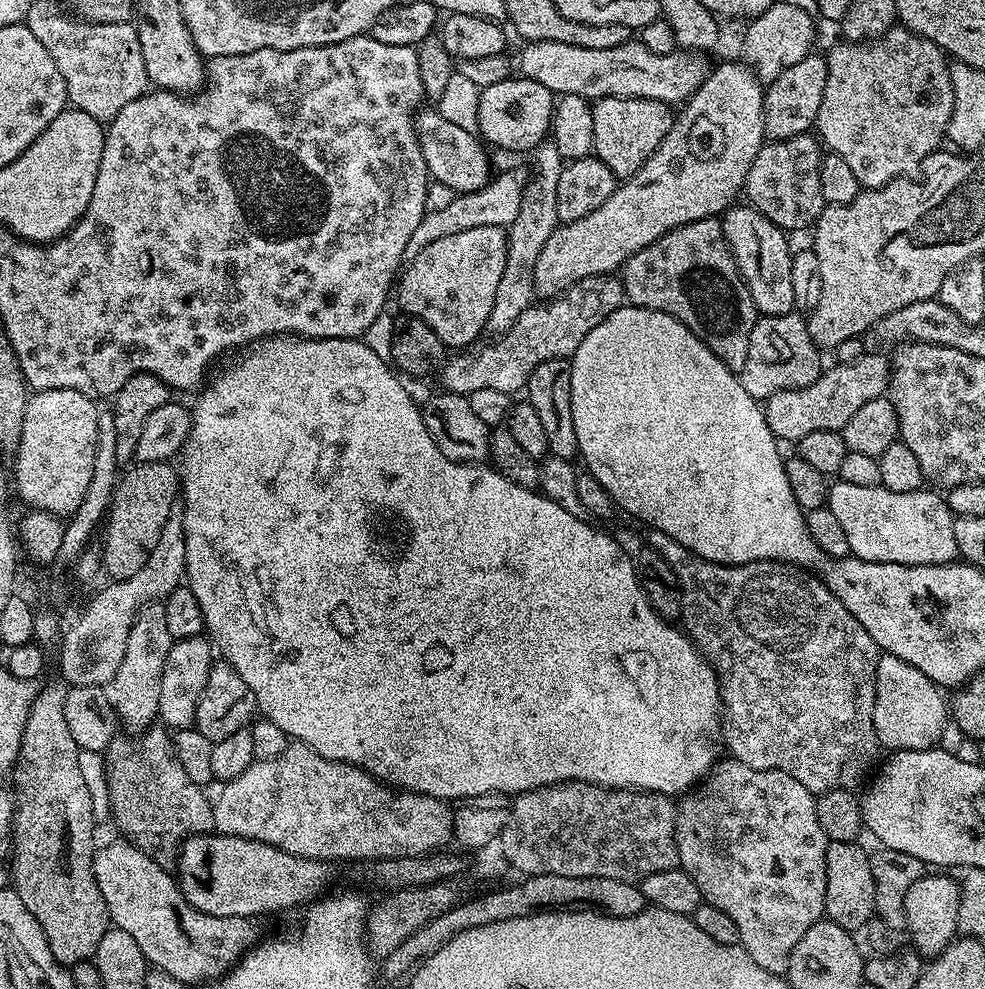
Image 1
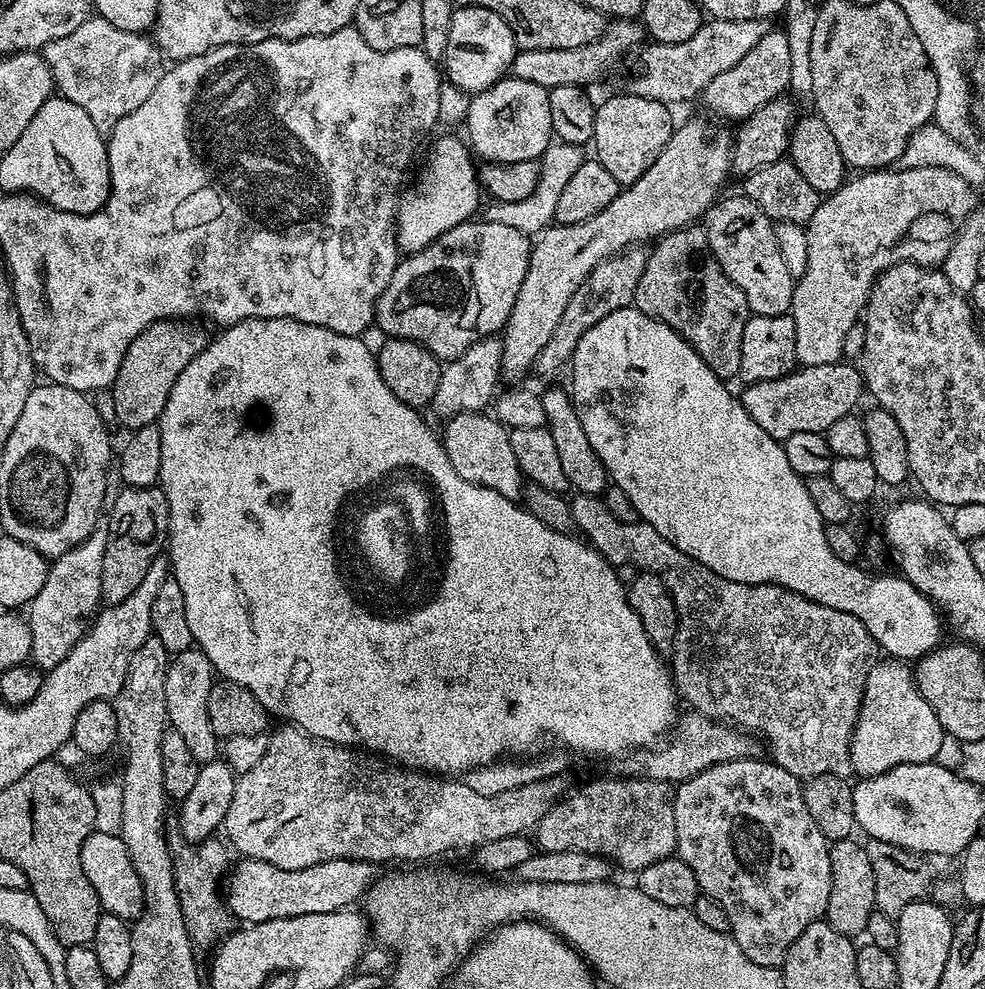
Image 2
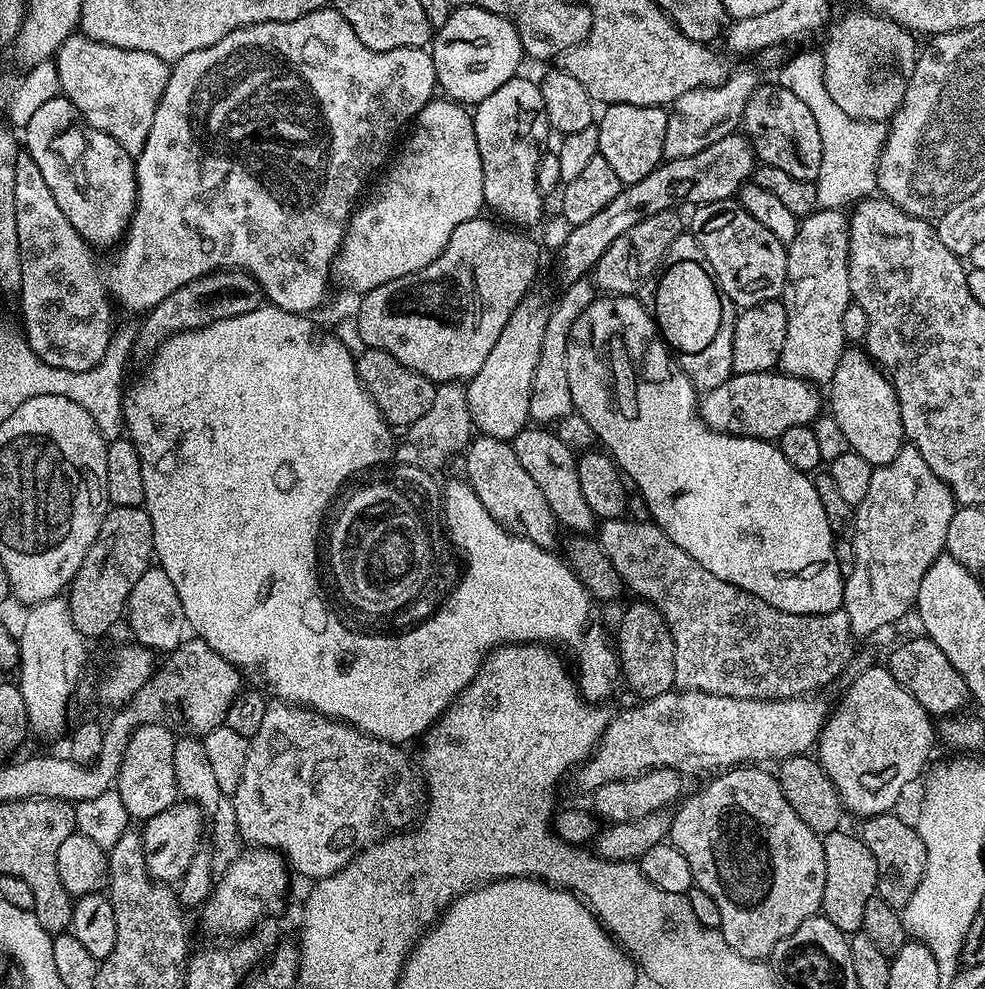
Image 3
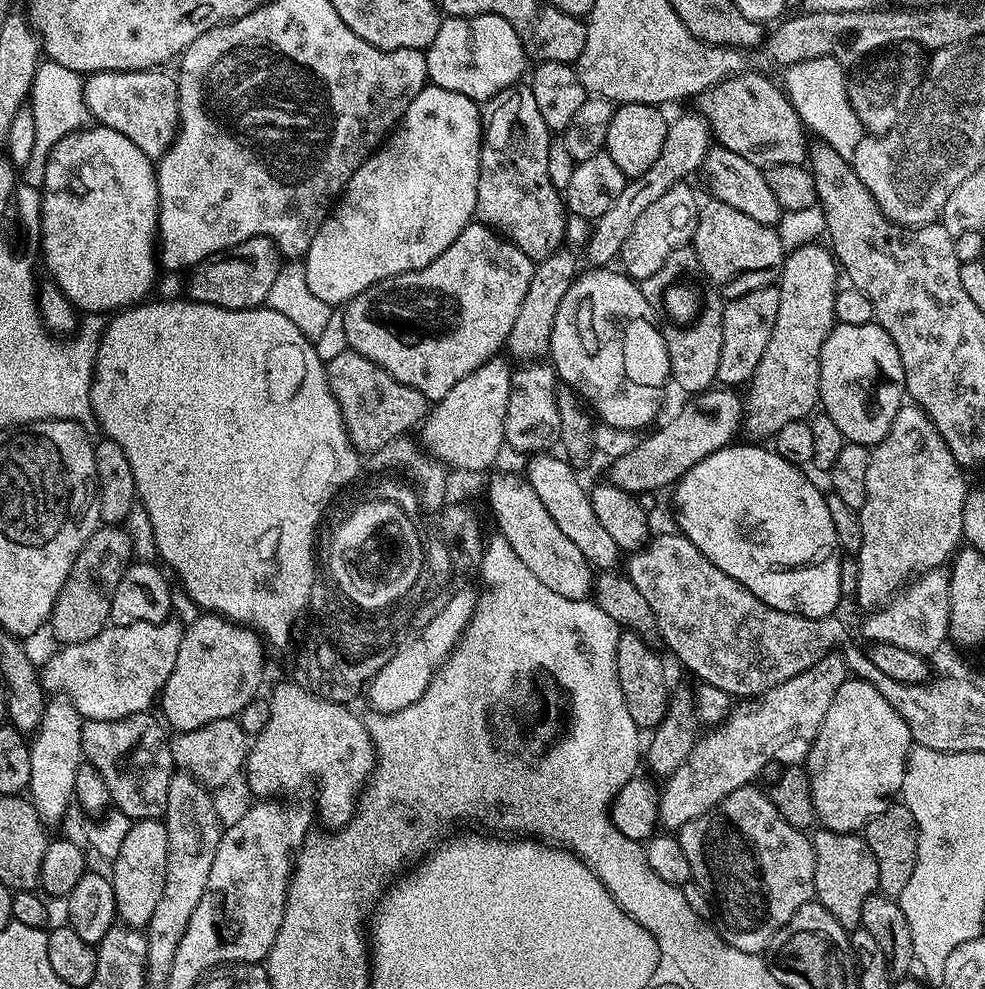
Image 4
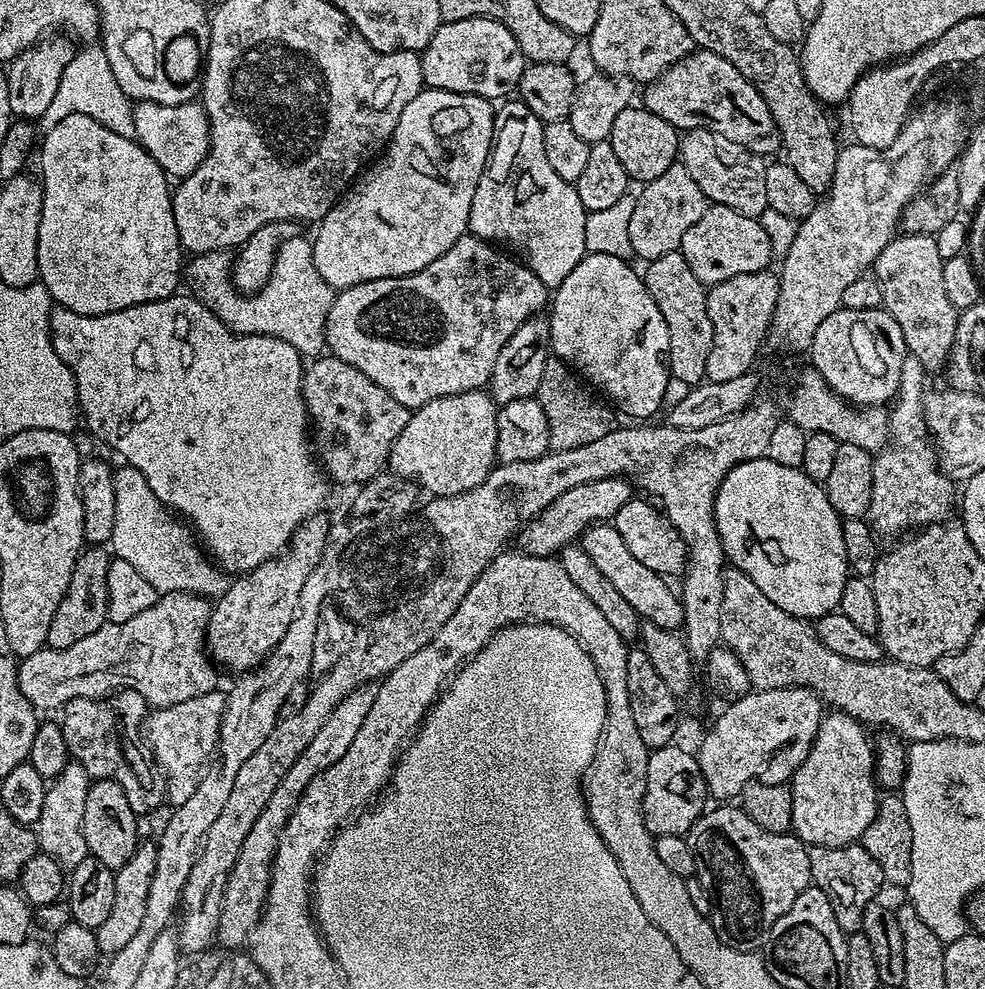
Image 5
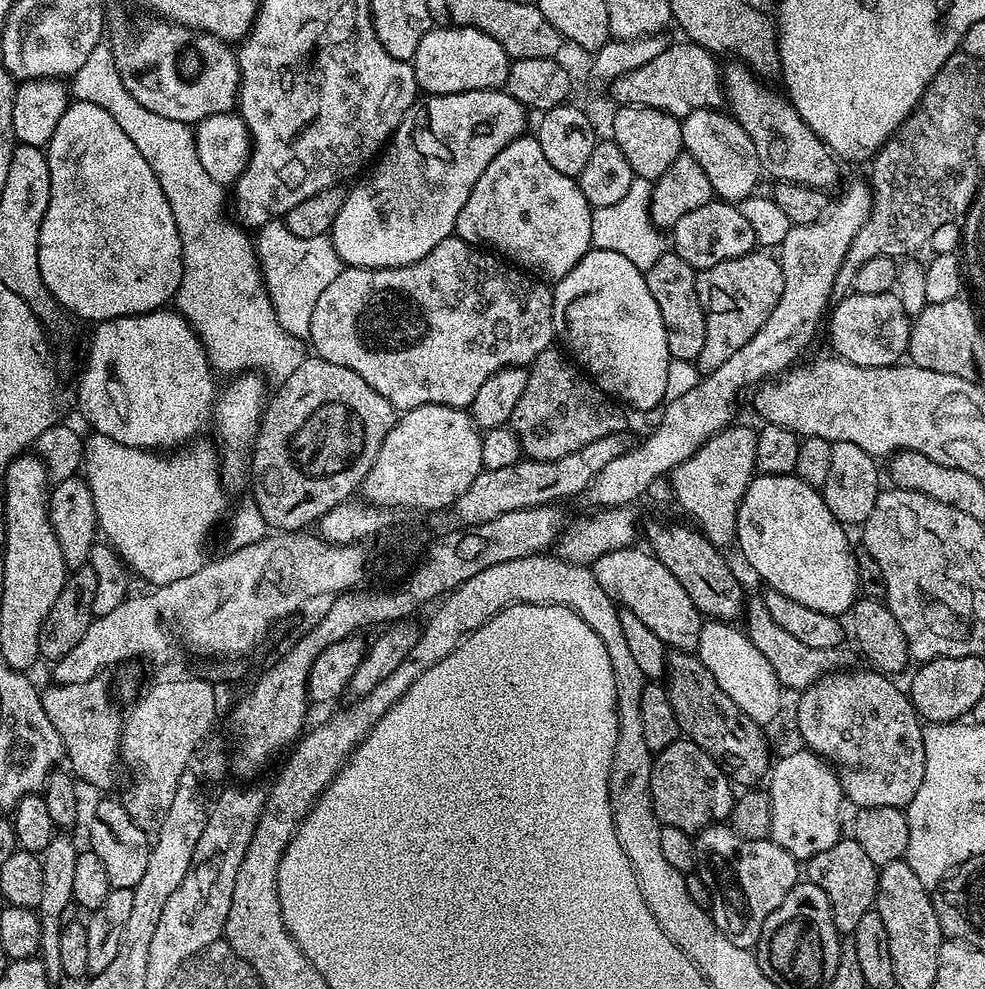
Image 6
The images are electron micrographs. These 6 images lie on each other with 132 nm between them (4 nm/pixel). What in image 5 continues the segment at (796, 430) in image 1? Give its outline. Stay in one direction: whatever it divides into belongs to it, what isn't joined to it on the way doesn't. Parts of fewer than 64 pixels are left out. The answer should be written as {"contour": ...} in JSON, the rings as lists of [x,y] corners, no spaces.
{"contour":[[[611,476],[610,478],[602,478],[598,482],[586,482],[582,486],[574,486],[574,490],[566,490],[566,494],[562,494],[554,502],[550,502],[550,506],[539,516],[535,516],[531,522],[524,525],[518,533],[519,547],[523,551],[529,552],[531,556],[550,556],[555,557],[561,548],[567,548],[573,542],[579,541],[582,535],[591,524],[602,524],[610,522],[618,514],[618,510],[622,510],[622,506],[626,506],[626,502],[633,499],[634,488],[627,479],[619,476]]]}

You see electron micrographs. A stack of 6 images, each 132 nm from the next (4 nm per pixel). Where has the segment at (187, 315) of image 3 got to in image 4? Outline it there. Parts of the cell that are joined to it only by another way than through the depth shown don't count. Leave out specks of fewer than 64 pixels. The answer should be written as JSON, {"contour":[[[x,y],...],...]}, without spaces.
{"contour":[[[269,236],[246,238],[246,242],[215,252],[194,265],[187,273],[188,280],[186,276],[186,296],[199,304],[213,304],[219,308],[258,308],[267,301],[270,286],[274,286],[274,278],[278,278],[281,267],[281,254]]]}

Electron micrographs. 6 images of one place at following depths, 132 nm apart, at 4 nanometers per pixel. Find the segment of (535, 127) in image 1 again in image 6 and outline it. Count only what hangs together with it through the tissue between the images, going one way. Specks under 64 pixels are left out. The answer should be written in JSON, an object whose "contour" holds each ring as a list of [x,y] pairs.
{"contour":[[[525,134],[519,136],[514,142],[510,142],[510,146],[502,149],[501,152],[488,163],[486,170],[482,174],[482,178],[478,178],[478,182],[474,182],[474,186],[470,190],[470,198],[466,198],[466,206],[462,206],[462,210],[456,219],[455,235],[465,240],[468,244],[483,246],[485,249],[499,254],[505,261],[511,262],[515,267],[531,274],[533,277],[545,282],[555,282],[566,274],[570,274],[570,270],[574,270],[574,266],[578,266],[581,258],[592,248],[593,211],[594,209],[586,202],[579,183],[571,176],[558,174],[558,170],[554,170],[554,166],[550,166],[550,161],[546,159],[546,154],[542,154],[542,146],[538,146],[535,135]]]}

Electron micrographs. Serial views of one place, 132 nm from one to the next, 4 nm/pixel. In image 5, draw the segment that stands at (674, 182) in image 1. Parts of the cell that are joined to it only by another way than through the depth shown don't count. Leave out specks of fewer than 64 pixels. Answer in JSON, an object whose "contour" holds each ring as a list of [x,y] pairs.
{"contour":[[[475,388],[462,394],[450,394],[446,398],[434,398],[426,406],[415,409],[406,422],[406,430],[398,434],[394,446],[388,455],[387,467],[403,479],[415,481],[419,487],[432,493],[433,496],[462,494],[478,486],[491,474],[496,459],[497,403],[487,391]]]}

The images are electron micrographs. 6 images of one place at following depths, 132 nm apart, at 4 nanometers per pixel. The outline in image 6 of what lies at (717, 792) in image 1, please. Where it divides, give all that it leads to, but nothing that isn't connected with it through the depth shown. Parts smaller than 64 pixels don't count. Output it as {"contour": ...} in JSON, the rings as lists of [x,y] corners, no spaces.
{"contour":[[[713,823],[708,828],[702,829],[694,836],[696,845],[695,871],[710,885],[712,889],[711,914],[713,922],[734,942],[739,948],[755,949],[760,941],[762,926],[782,902],[786,902],[786,894],[794,890],[802,876],[802,868],[797,860],[792,857],[782,846],[778,846],[771,838],[766,840],[751,840],[742,838],[727,823]]]}

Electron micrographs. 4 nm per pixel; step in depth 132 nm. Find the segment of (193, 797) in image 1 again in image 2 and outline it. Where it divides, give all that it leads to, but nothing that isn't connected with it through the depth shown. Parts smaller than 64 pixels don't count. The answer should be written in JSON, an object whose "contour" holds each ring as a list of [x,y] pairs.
{"contour":[[[209,838],[199,842],[180,842],[172,852],[172,869],[178,902],[182,906],[182,918],[193,945],[215,946],[234,930],[234,917],[228,911],[222,895],[222,877],[229,871],[230,848],[223,839]]]}

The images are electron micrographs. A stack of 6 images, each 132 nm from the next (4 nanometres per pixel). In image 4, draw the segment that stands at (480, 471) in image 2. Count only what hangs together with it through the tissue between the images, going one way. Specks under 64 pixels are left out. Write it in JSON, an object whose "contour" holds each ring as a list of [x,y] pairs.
{"contour":[[[498,473],[488,484],[486,501],[499,535],[504,536],[506,542],[510,542],[514,554],[518,554],[518,558],[522,558],[522,562],[534,570],[534,578],[550,586],[550,590],[562,594],[562,598],[586,600],[593,595],[594,569],[588,563],[586,554],[582,554],[582,550],[578,550],[578,546],[574,546],[574,542],[562,534],[558,522],[550,518],[550,510],[542,506],[542,498],[534,494],[523,475]]]}

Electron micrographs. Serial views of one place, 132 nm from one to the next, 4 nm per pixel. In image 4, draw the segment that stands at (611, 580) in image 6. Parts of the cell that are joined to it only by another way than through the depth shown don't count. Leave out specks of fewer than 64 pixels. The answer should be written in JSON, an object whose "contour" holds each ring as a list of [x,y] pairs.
{"contour":[[[545,450],[535,453],[529,459],[532,461],[528,464],[528,472],[526,471],[528,484],[534,490],[534,494],[538,494],[538,498],[542,498],[542,506],[546,506],[546,510],[550,510],[550,518],[554,518],[554,522],[558,522],[562,534],[566,534],[566,538],[570,538],[570,542],[574,542],[574,546],[578,546],[578,550],[582,550],[582,554],[586,554],[588,563],[592,565],[593,569],[615,569],[619,565],[616,563],[619,562],[620,556],[622,560],[622,549],[616,545],[614,538],[610,538],[610,533],[602,527],[602,522],[598,522],[589,489],[586,484],[584,488],[579,474],[571,468],[573,465],[563,455],[560,457],[551,456],[552,454],[551,451]]]}

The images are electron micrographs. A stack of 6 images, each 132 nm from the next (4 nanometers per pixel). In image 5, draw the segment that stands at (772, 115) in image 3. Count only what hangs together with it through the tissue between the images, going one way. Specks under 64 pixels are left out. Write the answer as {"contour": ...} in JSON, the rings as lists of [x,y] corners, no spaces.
{"contour":[[[693,50],[670,66],[658,78],[647,81],[642,88],[642,106],[658,118],[666,118],[677,130],[705,128],[722,134],[730,142],[757,154],[781,151],[780,132],[766,106],[766,98],[726,58],[703,50]]]}

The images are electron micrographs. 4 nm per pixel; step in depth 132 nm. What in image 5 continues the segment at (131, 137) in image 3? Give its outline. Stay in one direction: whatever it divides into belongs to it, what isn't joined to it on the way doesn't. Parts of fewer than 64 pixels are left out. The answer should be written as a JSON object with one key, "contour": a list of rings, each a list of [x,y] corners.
{"contour":[[[149,100],[139,101],[132,110],[132,130],[138,143],[169,177],[189,176],[208,157],[208,115],[203,103],[162,106]]]}

